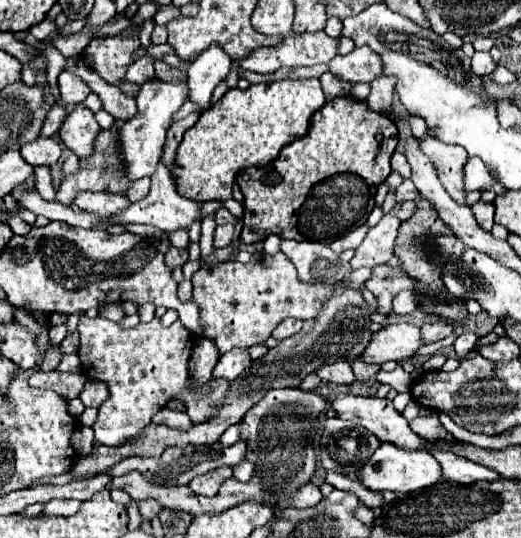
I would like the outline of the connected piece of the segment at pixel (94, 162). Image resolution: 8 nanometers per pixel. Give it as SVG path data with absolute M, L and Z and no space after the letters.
M117 123L107 129L107 131L101 131L97 141L95 141L95 151L91 157L87 159L81 159L81 171L77 175L65 175L57 195L55 195L55 201L61 203L61 205L67 205L71 207L73 205L73 199L77 197L77 193L81 191L109 191L109 193L127 193L131 181L125 177L123 173L123 165L121 165L121 151L119 151L119 135L117 135Z

